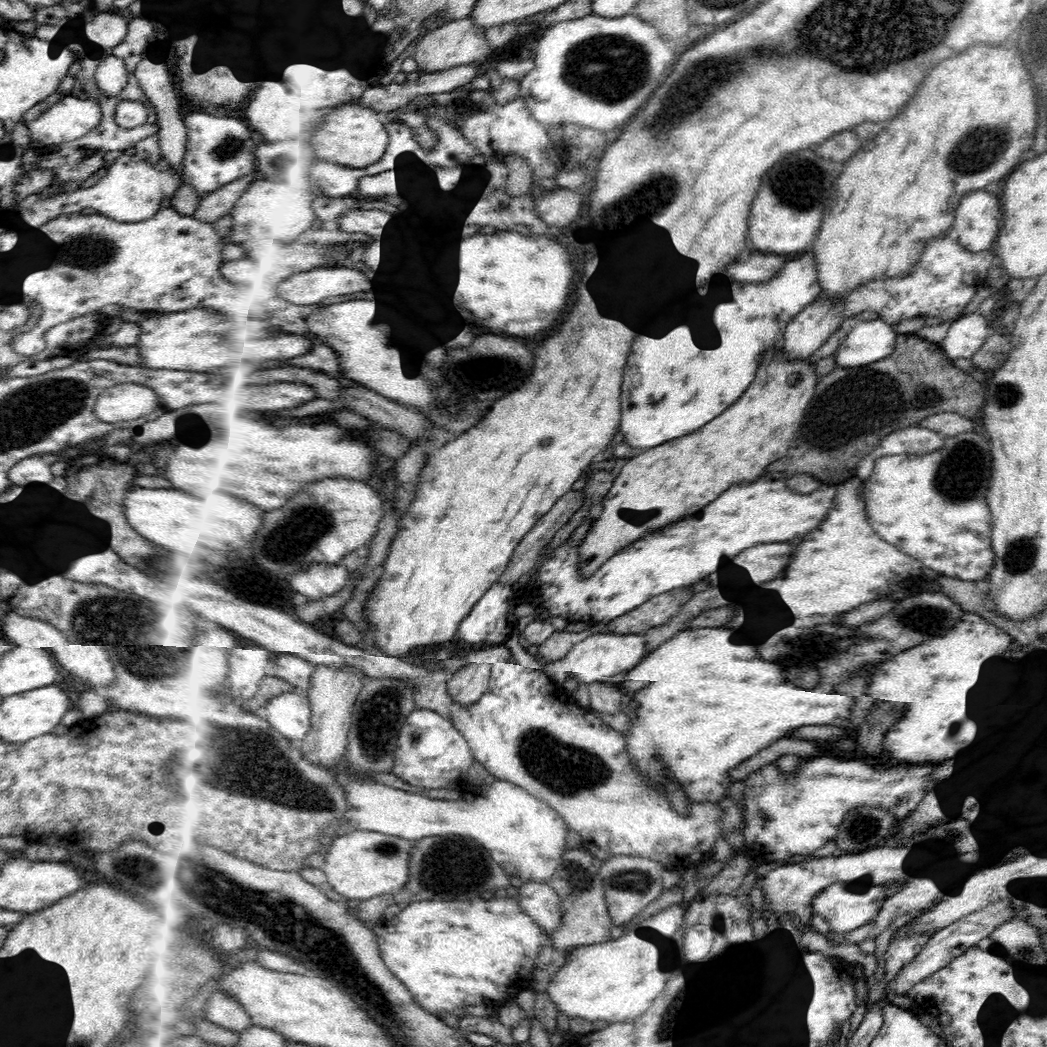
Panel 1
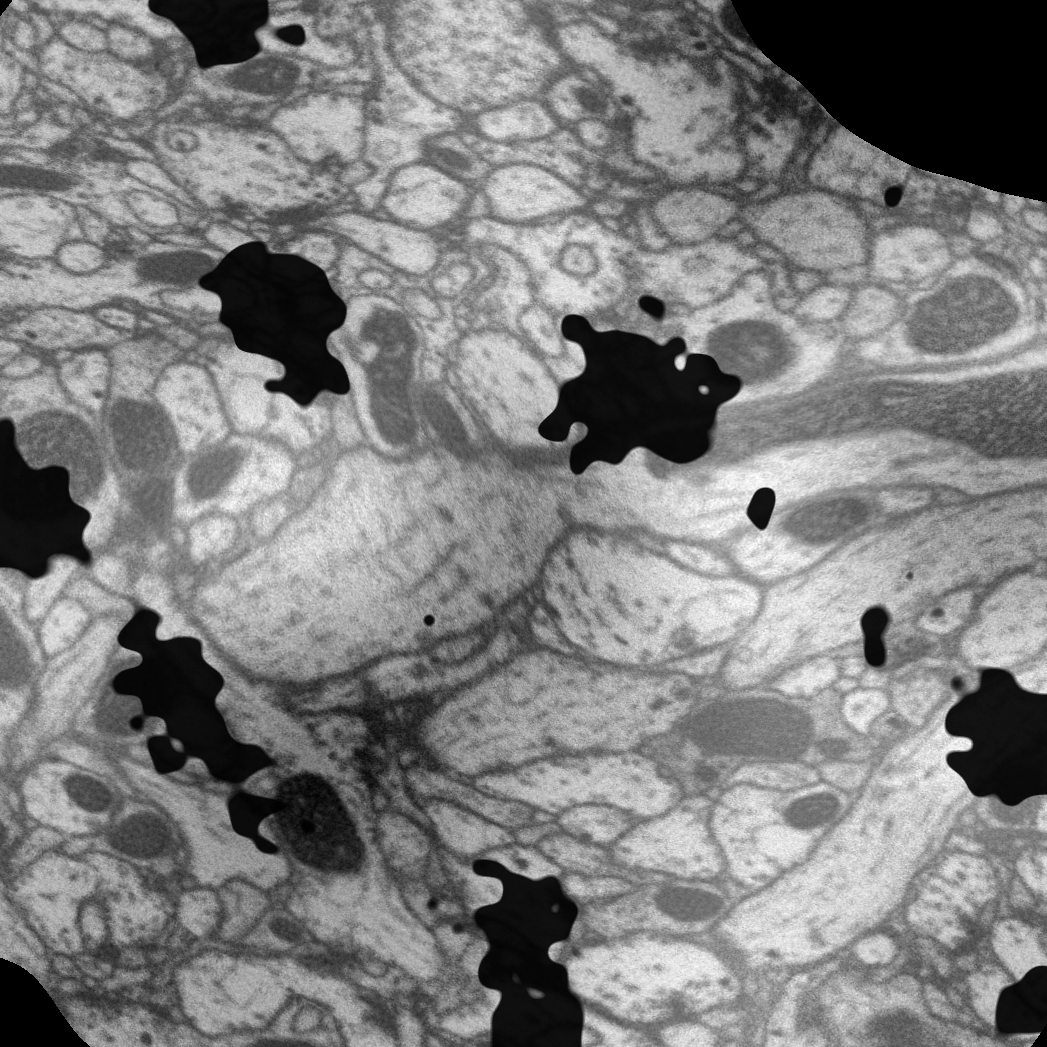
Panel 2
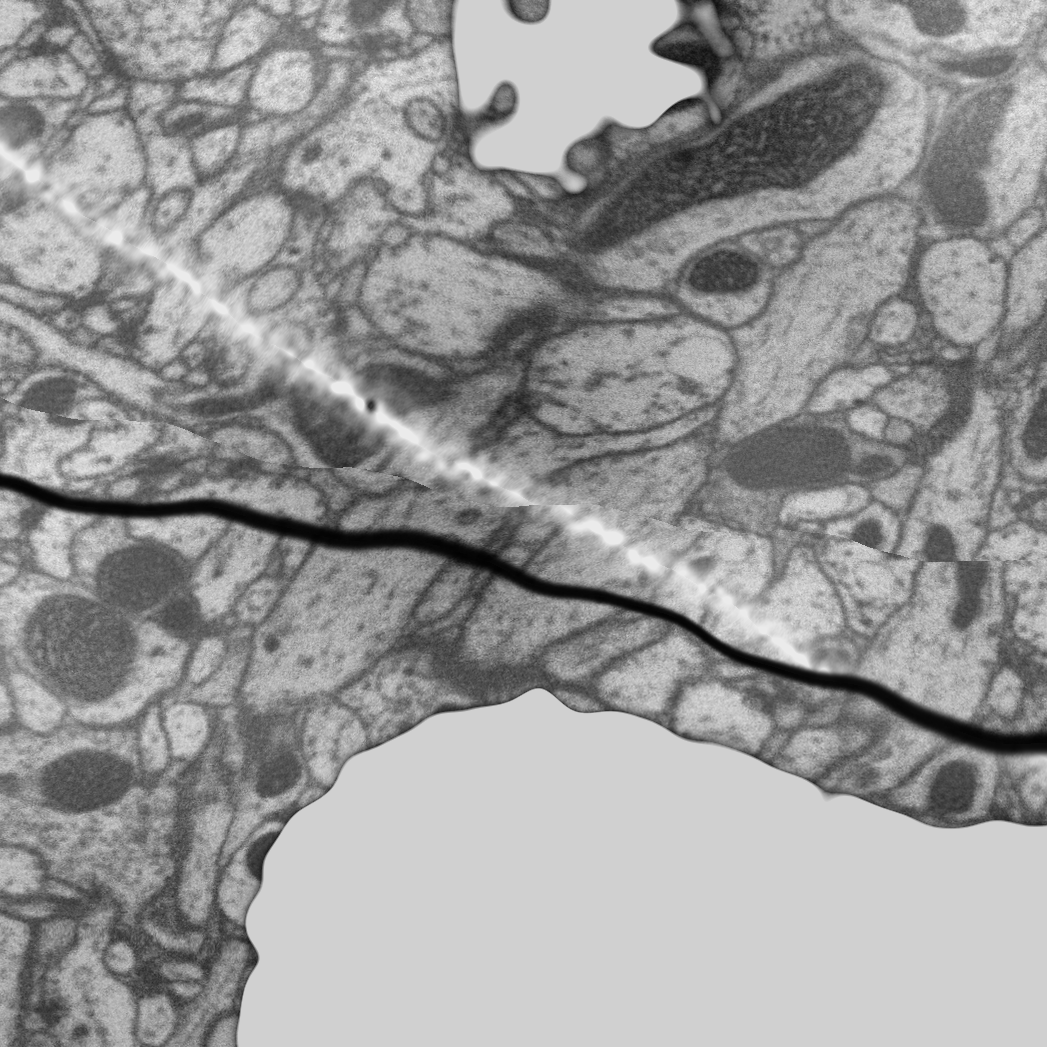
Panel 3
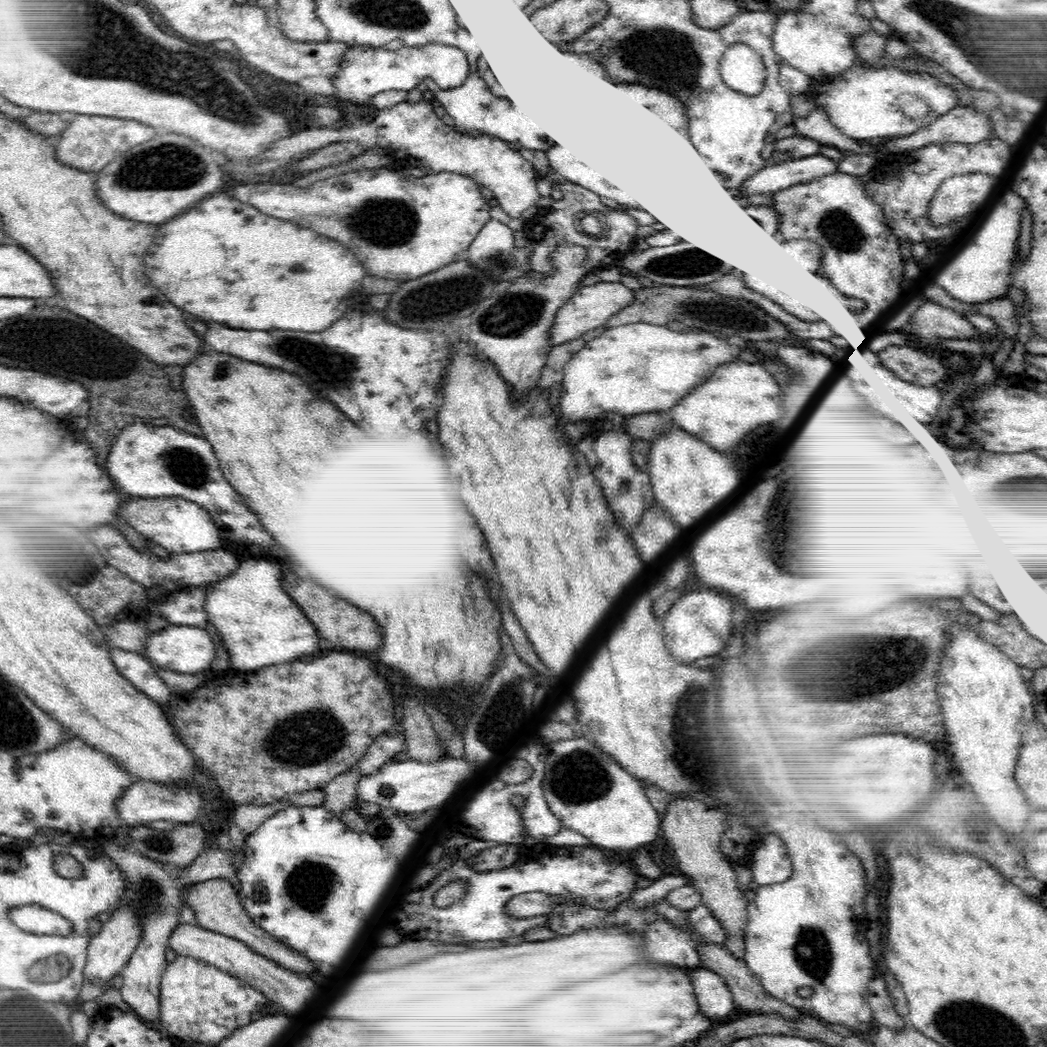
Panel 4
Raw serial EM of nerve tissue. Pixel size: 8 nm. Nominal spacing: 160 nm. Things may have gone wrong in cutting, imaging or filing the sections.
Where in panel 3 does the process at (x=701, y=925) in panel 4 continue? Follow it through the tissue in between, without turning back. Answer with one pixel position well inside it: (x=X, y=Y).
(x=158, y=1017)

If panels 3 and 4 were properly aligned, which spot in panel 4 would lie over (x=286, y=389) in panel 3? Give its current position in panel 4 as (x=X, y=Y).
(x=577, y=266)

